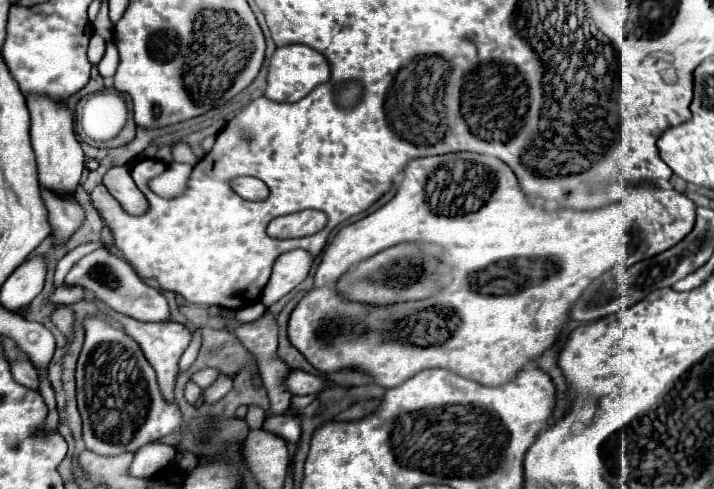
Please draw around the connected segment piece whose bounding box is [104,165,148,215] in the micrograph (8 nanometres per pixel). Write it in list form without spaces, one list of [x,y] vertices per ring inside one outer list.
[[[128,165],[112,167],[104,175],[104,185],[112,193],[112,197],[116,197],[116,201],[124,207],[126,213],[140,215],[148,211],[148,199],[144,197],[144,193],[140,193],[140,189],[136,189]]]

